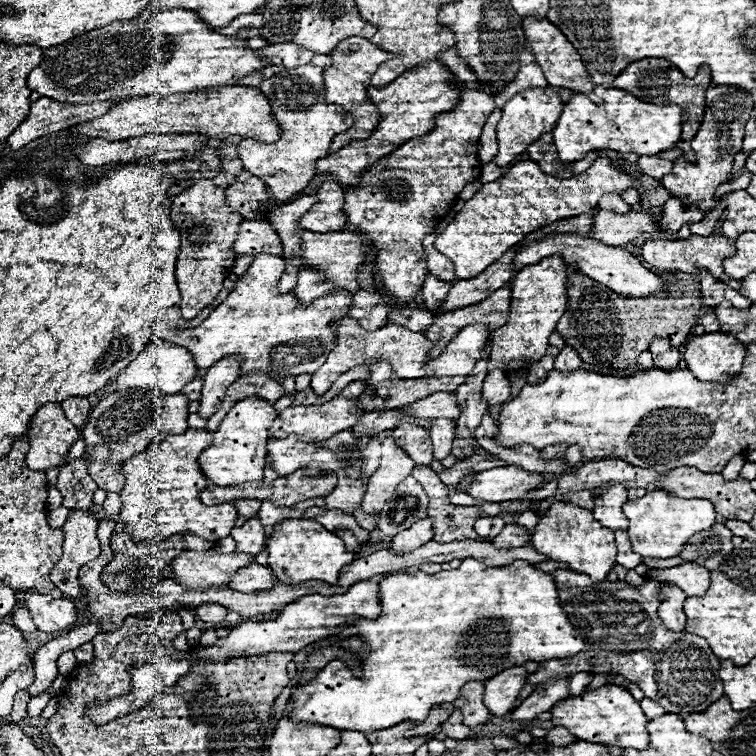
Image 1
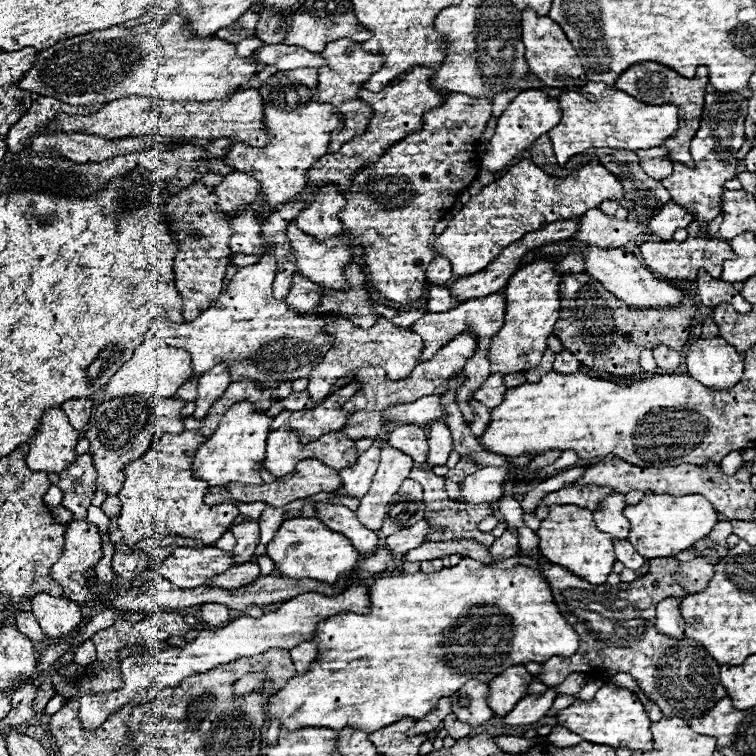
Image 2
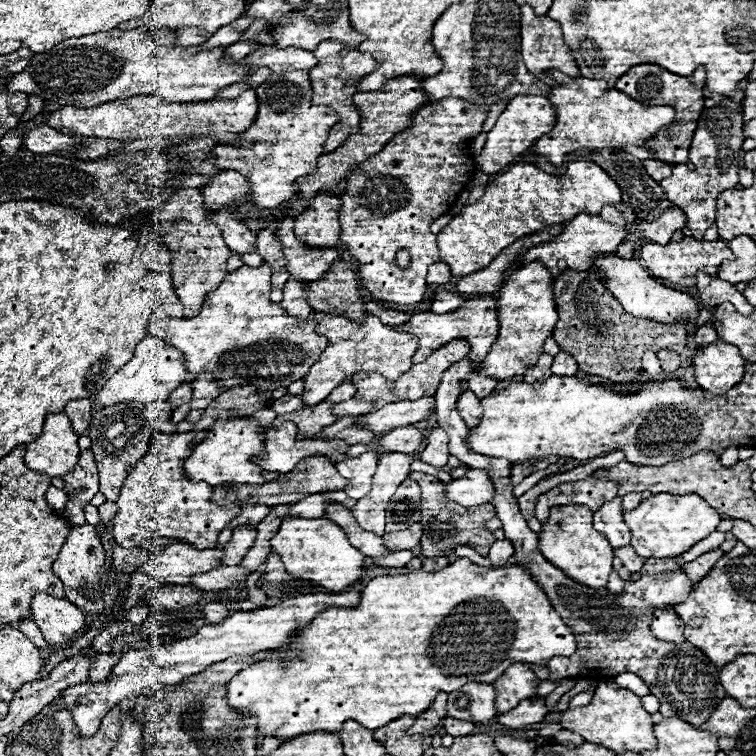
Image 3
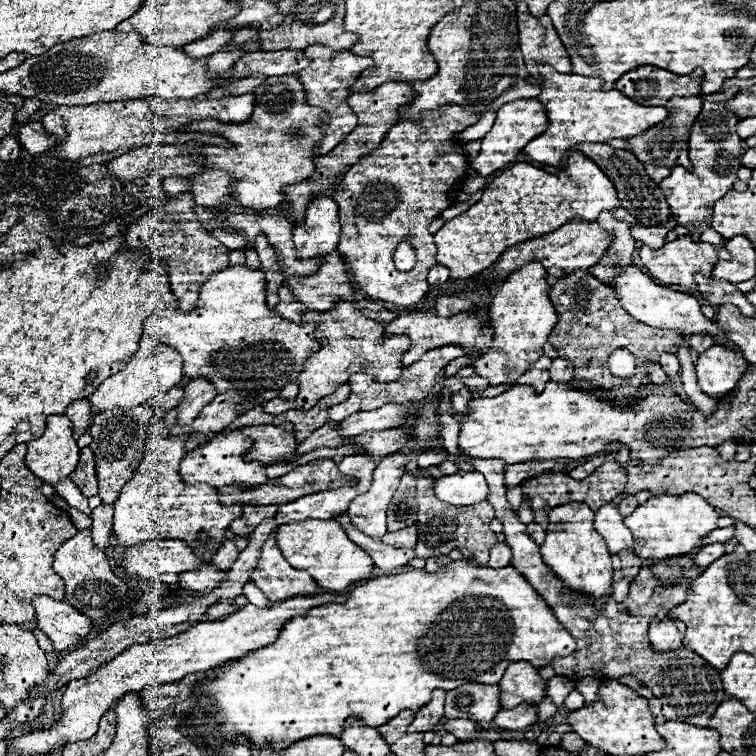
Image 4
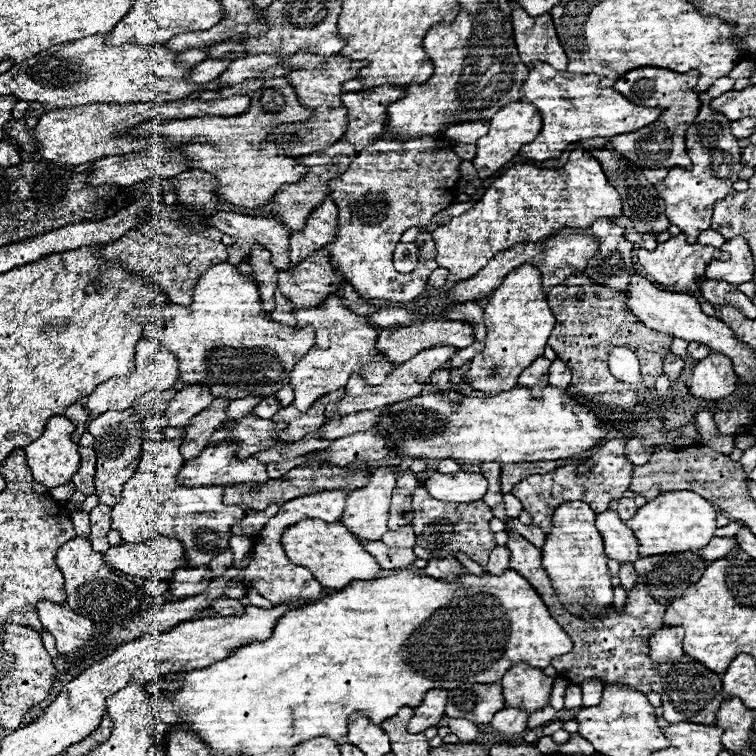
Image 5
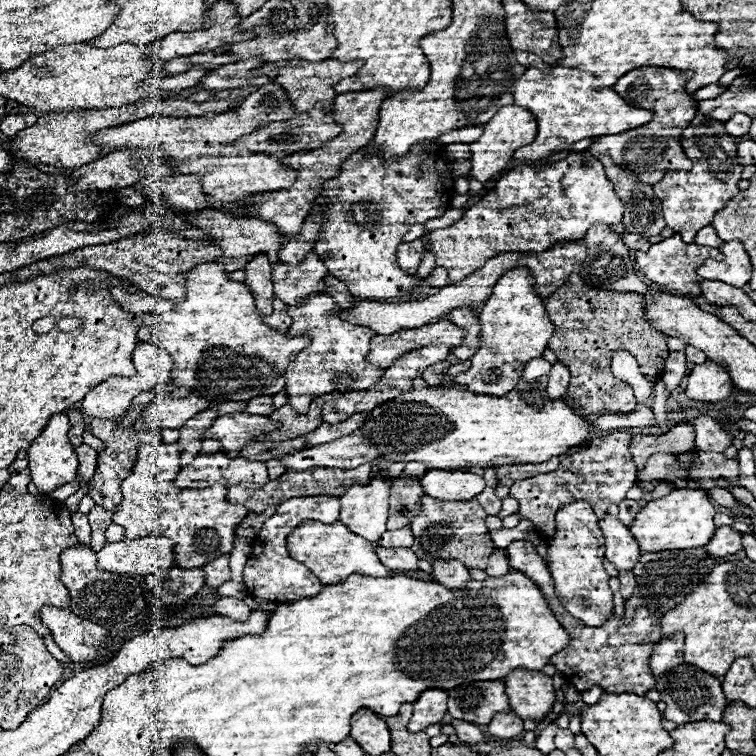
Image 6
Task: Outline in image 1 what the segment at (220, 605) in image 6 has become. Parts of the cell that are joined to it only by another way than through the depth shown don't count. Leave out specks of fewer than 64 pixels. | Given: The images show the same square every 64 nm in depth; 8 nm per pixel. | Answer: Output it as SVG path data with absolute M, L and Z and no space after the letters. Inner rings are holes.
M200 604L200 606L196 606L196 616L208 624L220 624L226 616L226 608L222 608L218 604Z

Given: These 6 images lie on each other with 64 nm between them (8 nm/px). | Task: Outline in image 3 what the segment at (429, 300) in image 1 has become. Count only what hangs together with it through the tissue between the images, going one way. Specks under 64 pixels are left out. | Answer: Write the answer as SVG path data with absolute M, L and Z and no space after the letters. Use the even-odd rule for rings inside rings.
M436 290L434 300L432 300L432 312L446 314L446 312L452 312L452 310L460 308L462 304L464 304L464 298L456 296L452 292L446 292L446 290Z

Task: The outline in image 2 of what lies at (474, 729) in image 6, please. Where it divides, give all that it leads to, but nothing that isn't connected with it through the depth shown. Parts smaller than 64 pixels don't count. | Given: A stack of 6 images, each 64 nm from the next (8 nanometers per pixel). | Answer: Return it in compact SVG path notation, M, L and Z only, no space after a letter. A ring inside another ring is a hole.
M448 714L448 718L442 722L442 728L444 728L454 740L456 740L456 738L466 738L466 736L470 734L470 730L472 730L472 726L460 722L460 720L456 718L456 714Z

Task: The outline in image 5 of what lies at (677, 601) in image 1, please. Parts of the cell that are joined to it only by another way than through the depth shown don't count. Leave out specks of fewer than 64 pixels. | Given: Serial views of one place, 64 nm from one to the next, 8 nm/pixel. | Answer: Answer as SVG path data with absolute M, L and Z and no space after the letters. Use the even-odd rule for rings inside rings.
M662 626L660 630L650 634L650 658L652 660L676 660L684 654L682 650L684 628Z

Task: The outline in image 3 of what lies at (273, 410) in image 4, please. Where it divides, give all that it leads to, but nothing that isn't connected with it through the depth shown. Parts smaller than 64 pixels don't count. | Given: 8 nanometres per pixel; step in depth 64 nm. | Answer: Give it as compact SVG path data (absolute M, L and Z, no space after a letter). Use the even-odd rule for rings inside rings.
M286 394L286 396L278 398L278 400L274 400L274 404L272 404L270 408L276 410L278 414L282 414L282 412L294 412L294 410L304 408L304 402L302 402L302 396L300 396L300 394L298 394L298 396Z

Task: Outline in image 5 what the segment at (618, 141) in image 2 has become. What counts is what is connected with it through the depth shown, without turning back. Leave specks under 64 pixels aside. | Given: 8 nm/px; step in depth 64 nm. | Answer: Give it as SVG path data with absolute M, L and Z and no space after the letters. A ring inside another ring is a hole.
M539 61L534 66L537 70L530 70L522 86L522 98L530 100L540 110L544 126L542 132L530 144L524 144L520 150L530 160L556 160L574 142L630 134L660 118L658 108L636 106L614 88L598 88L600 78L595 74L556 72L549 64ZM552 72L554 76L548 78L546 74Z

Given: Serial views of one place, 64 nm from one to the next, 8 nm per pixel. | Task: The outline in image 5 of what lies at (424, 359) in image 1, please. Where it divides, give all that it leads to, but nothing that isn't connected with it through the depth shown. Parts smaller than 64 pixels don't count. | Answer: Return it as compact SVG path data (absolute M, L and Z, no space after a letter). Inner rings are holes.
M332 296L326 300L324 306L300 308L294 312L294 316L298 320L296 328L304 328L306 324L310 324L316 332L314 348L306 356L302 356L302 360L292 370L290 384L294 386L294 406L298 410L304 412L312 406L312 402L322 398L324 394L340 390L356 372L370 386L378 386L394 370L394 366L376 350L376 338L380 330L376 330L376 326L372 326L366 318L348 310L342 304L342 298Z

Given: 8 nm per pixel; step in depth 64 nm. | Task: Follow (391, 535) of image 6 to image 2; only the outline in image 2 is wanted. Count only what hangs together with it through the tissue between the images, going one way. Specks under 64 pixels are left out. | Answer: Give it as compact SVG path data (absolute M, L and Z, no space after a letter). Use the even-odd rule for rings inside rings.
M420 520L414 526L404 528L404 530L396 532L396 534L388 536L384 542L386 542L386 548L392 550L394 554L406 554L408 550L414 550L420 544L424 544L426 536L428 536L428 522Z

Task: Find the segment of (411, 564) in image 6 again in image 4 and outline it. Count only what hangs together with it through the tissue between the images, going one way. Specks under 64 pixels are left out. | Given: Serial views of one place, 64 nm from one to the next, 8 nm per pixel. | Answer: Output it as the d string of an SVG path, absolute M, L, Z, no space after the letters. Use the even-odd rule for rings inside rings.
M346 512L338 514L334 520L338 524L342 524L348 538L352 542L356 542L374 560L374 566L378 566L382 570L394 570L394 568L406 566L412 558L416 558L416 552L412 548L392 548L392 546L384 546L384 542L380 542L378 538L368 538L364 532L356 530L356 526L352 526L352 522L348 522Z

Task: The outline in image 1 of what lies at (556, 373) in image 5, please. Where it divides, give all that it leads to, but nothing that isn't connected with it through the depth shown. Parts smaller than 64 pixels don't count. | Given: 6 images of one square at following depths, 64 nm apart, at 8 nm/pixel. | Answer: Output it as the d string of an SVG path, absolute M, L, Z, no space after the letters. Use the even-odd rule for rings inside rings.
M564 346L560 350L560 354L556 356L556 362L554 362L554 370L560 370L560 372L572 372L572 370L578 370L582 364L580 356L576 350L572 350L572 346Z

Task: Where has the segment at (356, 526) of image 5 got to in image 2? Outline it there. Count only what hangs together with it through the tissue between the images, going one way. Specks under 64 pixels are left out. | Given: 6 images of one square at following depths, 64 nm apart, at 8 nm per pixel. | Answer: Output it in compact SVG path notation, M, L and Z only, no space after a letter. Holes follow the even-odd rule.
M382 444L382 460L378 466L378 472L372 478L368 494L360 500L360 508L356 510L358 520L378 532L382 528L382 520L386 514L386 506L390 498L396 494L400 484L408 478L410 470L414 468L412 458L408 458L404 452Z

